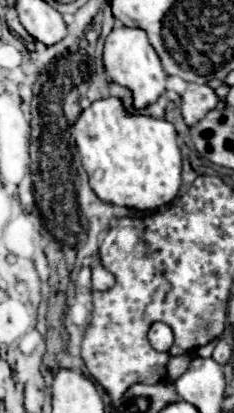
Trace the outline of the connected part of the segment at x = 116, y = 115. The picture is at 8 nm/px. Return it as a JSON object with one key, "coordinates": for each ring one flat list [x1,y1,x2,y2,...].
{"coordinates":[[104,98,92,102,86,110,82,110,80,118,74,124,74,140,82,158,82,166,90,178,90,188,102,202,118,204,132,210,154,210,170,204,180,190,182,184,182,154,176,142,176,130,170,122,158,120,152,116,134,116,126,114,118,98]]}

